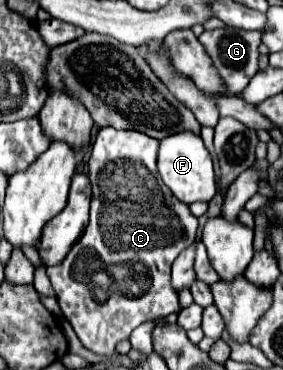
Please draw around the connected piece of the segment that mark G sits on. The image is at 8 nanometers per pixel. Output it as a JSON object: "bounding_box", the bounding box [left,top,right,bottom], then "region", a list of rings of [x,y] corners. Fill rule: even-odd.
{"bounding_box":[199,27,261,93],"region":[[[225,27],[225,29],[213,29],[213,31],[203,31],[199,35],[199,41],[203,43],[207,55],[213,59],[219,75],[223,77],[227,89],[231,93],[241,93],[251,77],[259,71],[257,59],[259,59],[259,43],[261,43],[261,33],[257,31],[243,31],[235,27]]]}

